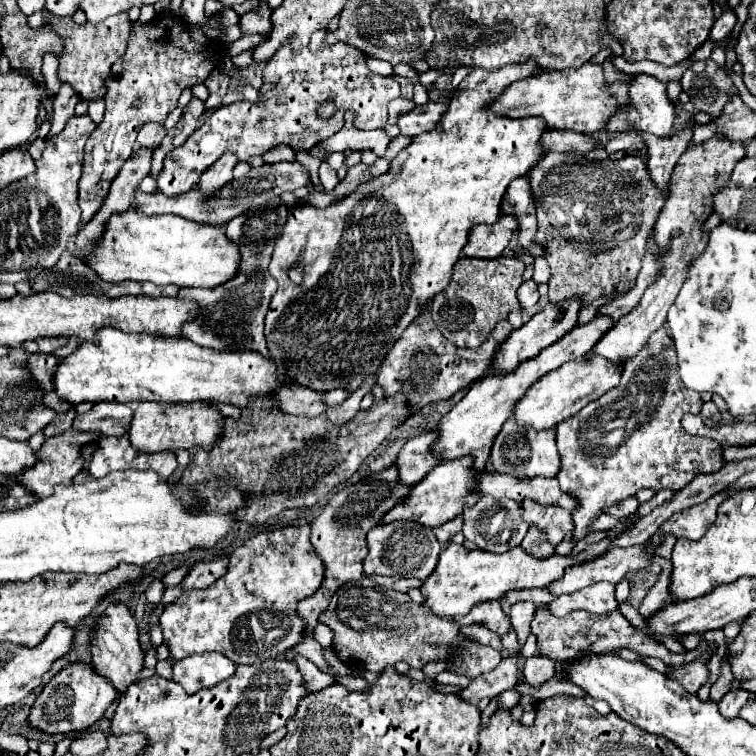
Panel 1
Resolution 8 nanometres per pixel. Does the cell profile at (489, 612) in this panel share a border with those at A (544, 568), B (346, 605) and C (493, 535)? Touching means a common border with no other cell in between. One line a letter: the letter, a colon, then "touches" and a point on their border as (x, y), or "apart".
A: touches (476, 604)
B: touches (457, 622)
C: apart

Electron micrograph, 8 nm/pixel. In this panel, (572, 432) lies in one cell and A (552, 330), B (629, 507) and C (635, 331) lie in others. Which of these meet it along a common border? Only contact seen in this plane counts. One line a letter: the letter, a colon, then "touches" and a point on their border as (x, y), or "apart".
A: apart
B: touches (616, 502)
C: touches (643, 345)

